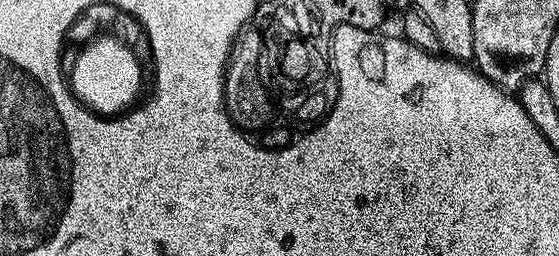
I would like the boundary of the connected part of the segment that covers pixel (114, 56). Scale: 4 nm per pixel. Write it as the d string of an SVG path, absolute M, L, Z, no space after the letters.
M100 38L89 41L74 62L69 75L71 91L89 111L113 117L121 115L136 98L142 84L142 70L135 54L120 41Z

